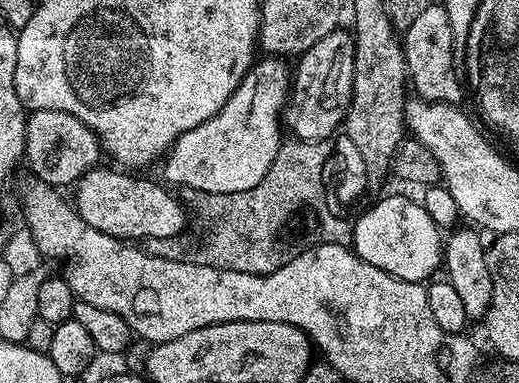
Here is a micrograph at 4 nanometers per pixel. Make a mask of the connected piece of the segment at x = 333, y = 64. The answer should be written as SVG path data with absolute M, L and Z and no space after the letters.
M339 29L320 37L312 49L297 56L292 71L290 98L284 112L284 123L295 140L330 139L333 131L343 126L350 110L352 81L354 80L354 36Z

